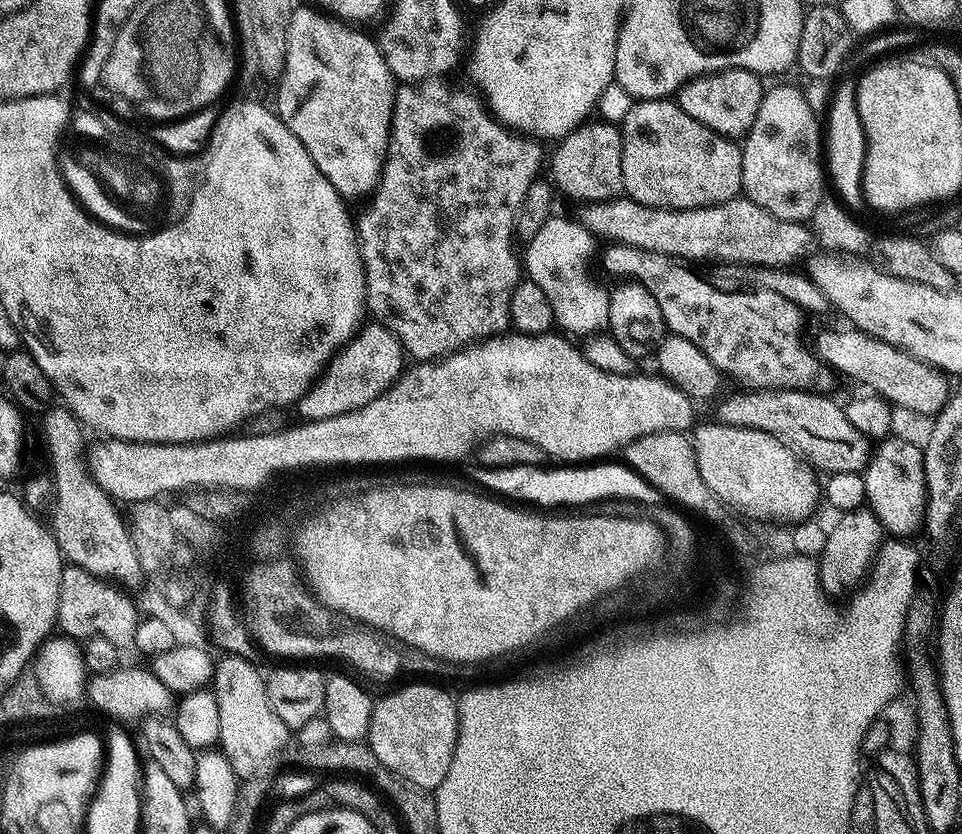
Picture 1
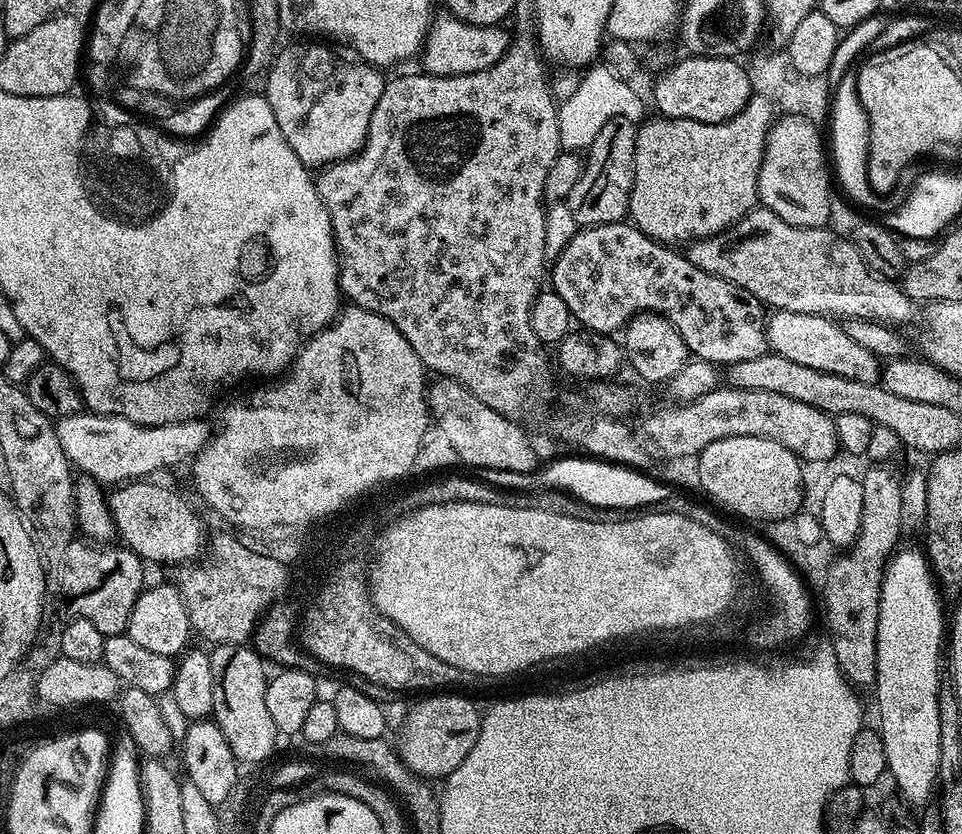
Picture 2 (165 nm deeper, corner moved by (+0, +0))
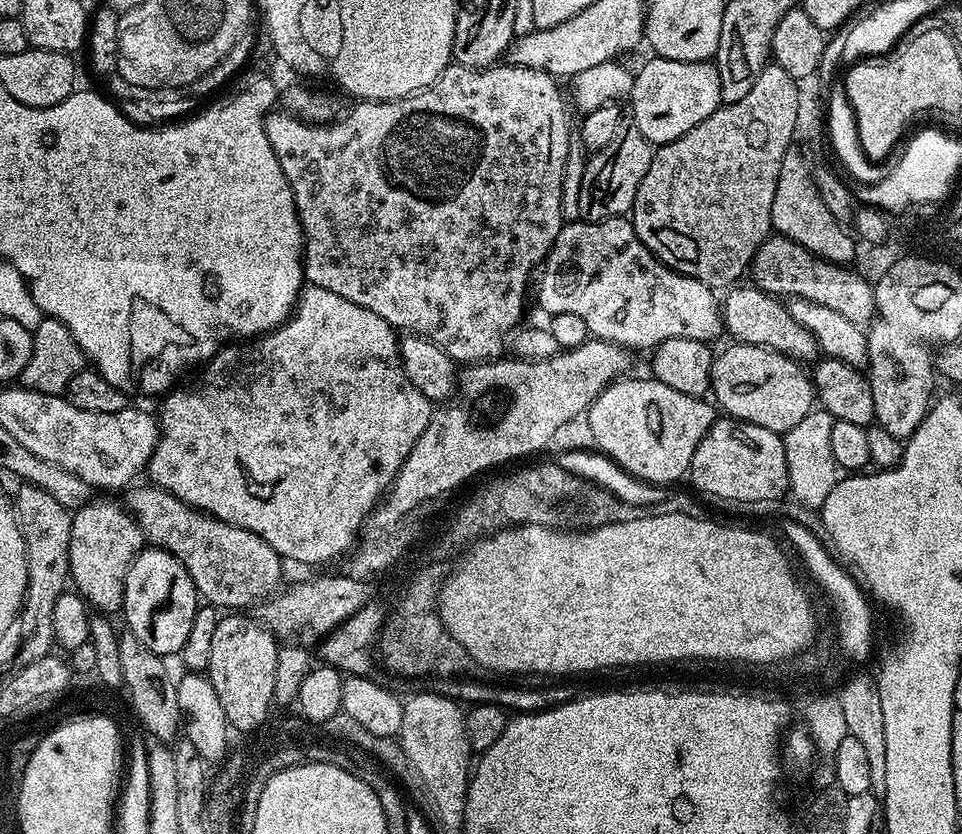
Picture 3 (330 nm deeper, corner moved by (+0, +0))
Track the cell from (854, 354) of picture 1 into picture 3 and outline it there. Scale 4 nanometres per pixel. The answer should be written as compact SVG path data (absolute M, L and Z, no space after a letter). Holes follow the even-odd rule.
M755 286L740 287L729 287L722 296L724 332L732 335L733 341L769 348L786 354L791 360L809 362L808 360L817 359L818 349L814 334L810 334L806 326L798 326L798 322L790 318L787 307L777 297Z

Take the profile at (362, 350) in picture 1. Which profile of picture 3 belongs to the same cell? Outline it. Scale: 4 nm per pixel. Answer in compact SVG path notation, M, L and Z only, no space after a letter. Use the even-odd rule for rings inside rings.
M311 286L301 287L300 297L296 299L296 307L292 309L291 316L273 332L265 332L263 336L244 343L232 342L221 347L203 365L202 371L204 373L189 388L177 386L159 401L160 437L148 463L146 476L152 479L149 481L155 487L174 494L174 498L186 502L191 508L208 513L215 520L258 534L258 538L265 540L285 561L297 560L300 564L324 564L324 556L332 555L332 552L340 553L340 548L348 552L353 547L353 536L359 534L364 519L373 515L374 509L391 488L393 478L398 474L402 462L406 462L414 442L422 438L422 430L426 430L434 411L433 401L428 400L422 390L410 382L410 378L406 378L404 364L400 361L397 329L378 318L374 310L350 302L350 298L334 294L334 290Z

